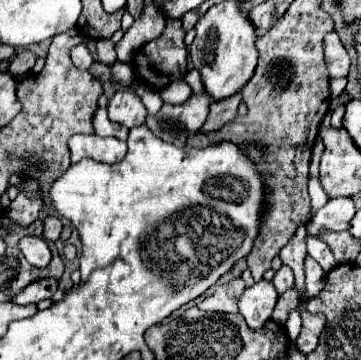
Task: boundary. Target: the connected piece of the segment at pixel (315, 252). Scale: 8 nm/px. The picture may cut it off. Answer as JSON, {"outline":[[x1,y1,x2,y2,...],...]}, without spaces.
{"outline":[[307,235,305,243,307,243,307,249,309,249,309,255,313,259,317,259,317,263,323,267,323,271,329,271,329,269,333,269,333,265,337,265,337,261,335,261,327,243,323,243,321,239,317,239,313,235]]}

